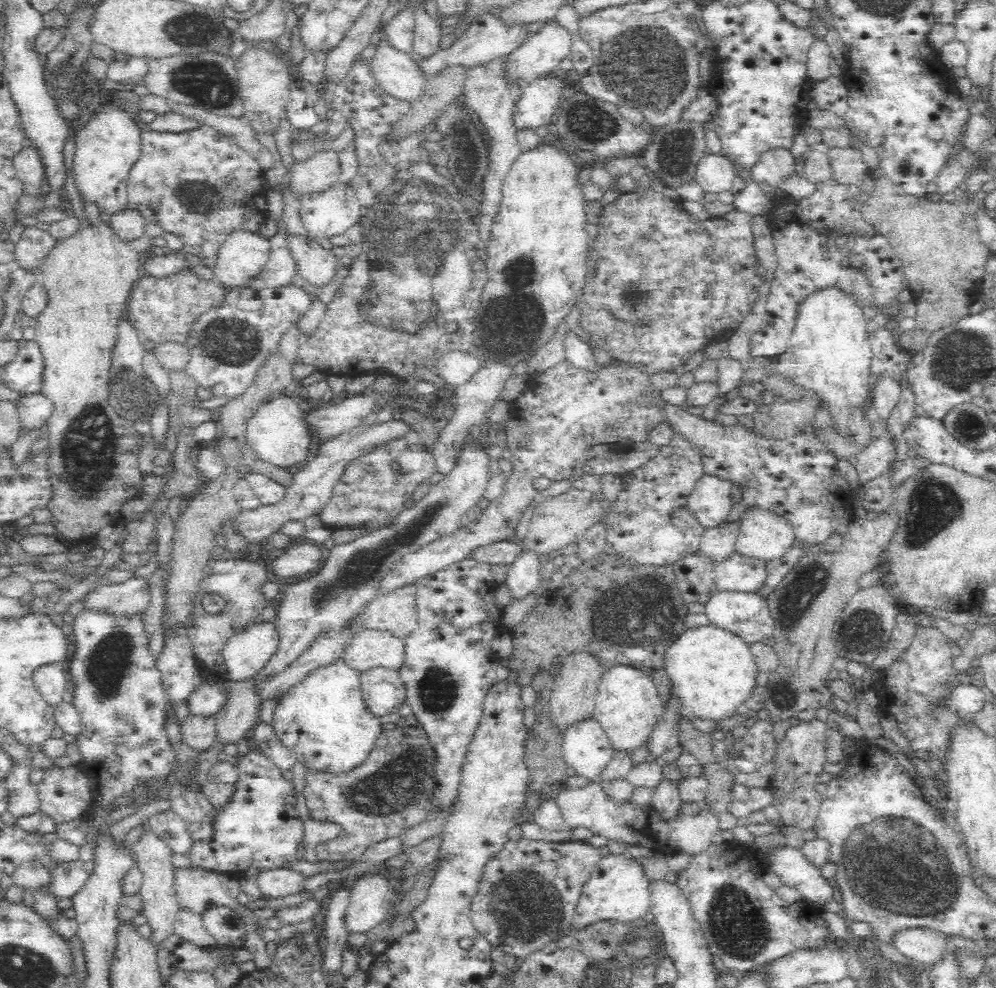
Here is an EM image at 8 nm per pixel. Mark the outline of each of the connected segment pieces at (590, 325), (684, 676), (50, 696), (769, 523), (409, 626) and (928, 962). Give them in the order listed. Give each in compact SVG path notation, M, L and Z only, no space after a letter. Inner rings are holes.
M654 187L644 194L637 194L634 191L622 193L611 204L608 204L601 212L600 220L598 220L598 232L594 240L587 239L588 245L588 276L586 276L586 286L584 292L578 299L577 305L580 310L578 319L578 332L584 332L591 337L591 342L596 344L602 350L606 350L612 360L618 363L628 365L630 369L636 369L643 375L652 376L662 371L678 372L680 368L686 366L687 362L700 351L702 351L710 342L720 342L726 344L726 340L736 332L742 321L756 304L758 292L763 282L755 273L755 264L757 257L754 251L754 237L751 230L753 217L733 209L726 215L718 218L697 218L691 216L681 204L674 199L670 199L661 192L655 192Z
M712 625L685 629L665 651L663 660L672 696L676 697L685 713L702 720L726 720L736 714L737 707L750 697L758 671L747 644L738 639L738 636Z
M59 666L42 668L34 673L34 685L47 704L56 706L63 703L67 690L67 670Z
M746 509L737 525L734 550L765 563L784 556L797 541L790 523L771 510Z
M406 585L382 593L362 614L363 629L388 632L404 641L417 629L416 587Z
M930 927L902 928L890 934L886 943L892 944L900 954L917 961L924 969L936 964L946 952L949 944L946 941L947 935L938 932Z

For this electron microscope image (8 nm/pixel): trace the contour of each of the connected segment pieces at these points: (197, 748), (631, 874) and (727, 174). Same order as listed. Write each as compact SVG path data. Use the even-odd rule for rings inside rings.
M188 715L181 723L182 740L199 755L214 744L215 717Z
M605 852L602 860L590 872L582 888L582 894L575 908L575 915L570 930L580 932L591 924L616 921L634 923L642 920L649 912L649 898L646 884L649 878L642 867L630 856L615 855Z
M709 153L701 158L695 169L694 181L704 193L717 196L724 191L734 191L735 170L730 160L724 156Z

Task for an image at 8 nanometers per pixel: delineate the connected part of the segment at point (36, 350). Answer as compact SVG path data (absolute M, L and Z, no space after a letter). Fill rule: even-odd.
M21 340L17 343L18 350L14 360L1 368L3 389L18 391L21 395L41 392L44 378L44 359L40 345L33 340Z

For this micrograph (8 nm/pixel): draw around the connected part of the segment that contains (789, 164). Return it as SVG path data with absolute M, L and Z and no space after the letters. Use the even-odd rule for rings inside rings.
M777 147L764 152L752 171L752 176L761 180L761 183L776 186L779 181L785 180L796 171L798 158L792 155L788 148Z

